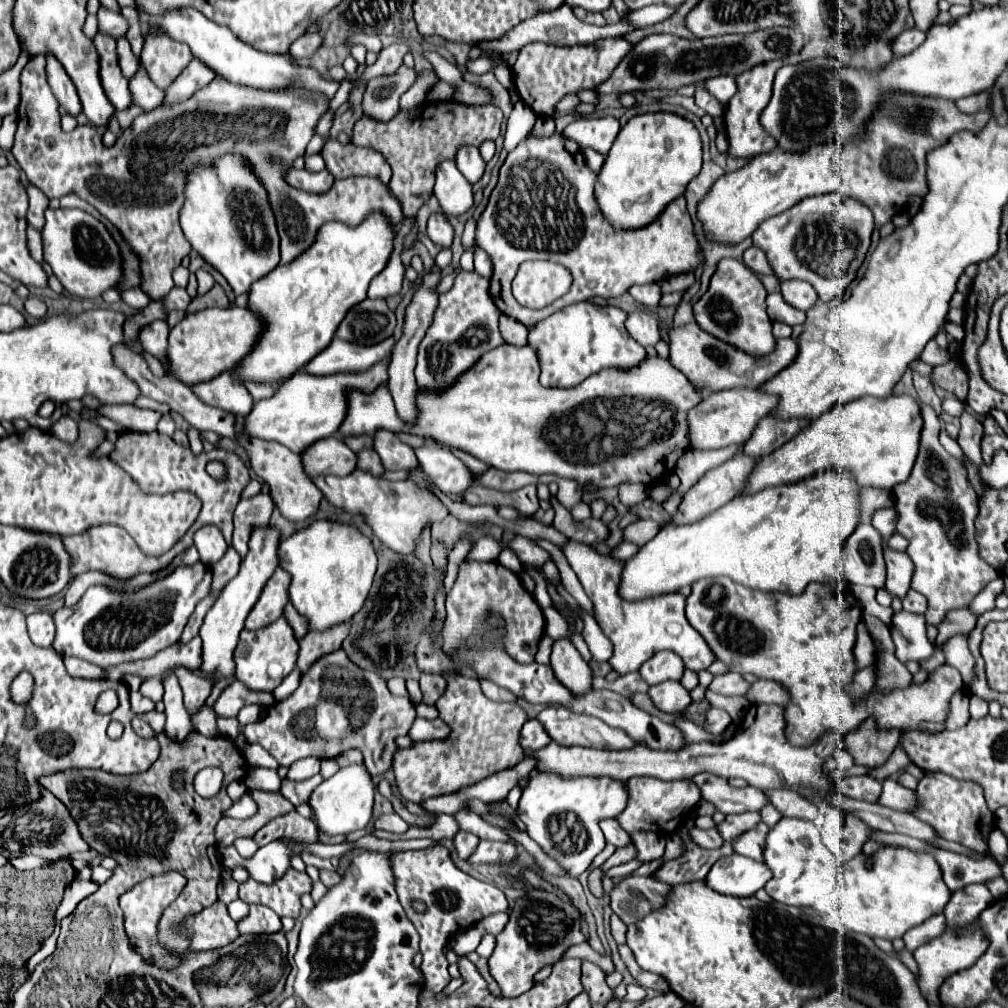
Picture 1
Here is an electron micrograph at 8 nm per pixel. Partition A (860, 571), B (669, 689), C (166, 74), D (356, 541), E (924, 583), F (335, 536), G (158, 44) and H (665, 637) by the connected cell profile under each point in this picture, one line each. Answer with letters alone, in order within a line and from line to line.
A
B
C G
D F
E
H

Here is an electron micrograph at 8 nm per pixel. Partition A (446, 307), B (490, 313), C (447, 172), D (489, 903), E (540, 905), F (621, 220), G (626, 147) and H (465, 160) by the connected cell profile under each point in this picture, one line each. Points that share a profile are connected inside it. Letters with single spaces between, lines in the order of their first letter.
A B
C
D
E
F G
H

